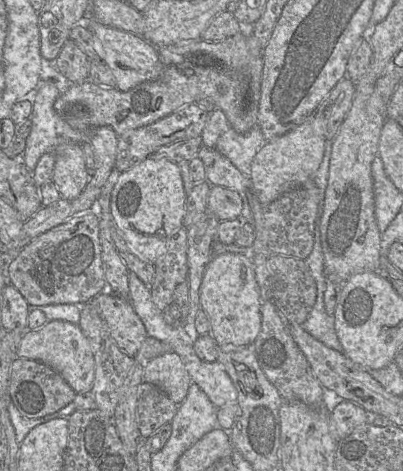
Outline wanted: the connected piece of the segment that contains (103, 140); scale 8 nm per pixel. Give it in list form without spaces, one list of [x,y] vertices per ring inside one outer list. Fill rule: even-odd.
[[[107,126],[93,131],[89,136],[95,154],[95,174],[89,180],[85,189],[102,188],[107,178],[115,168],[118,136]]]

